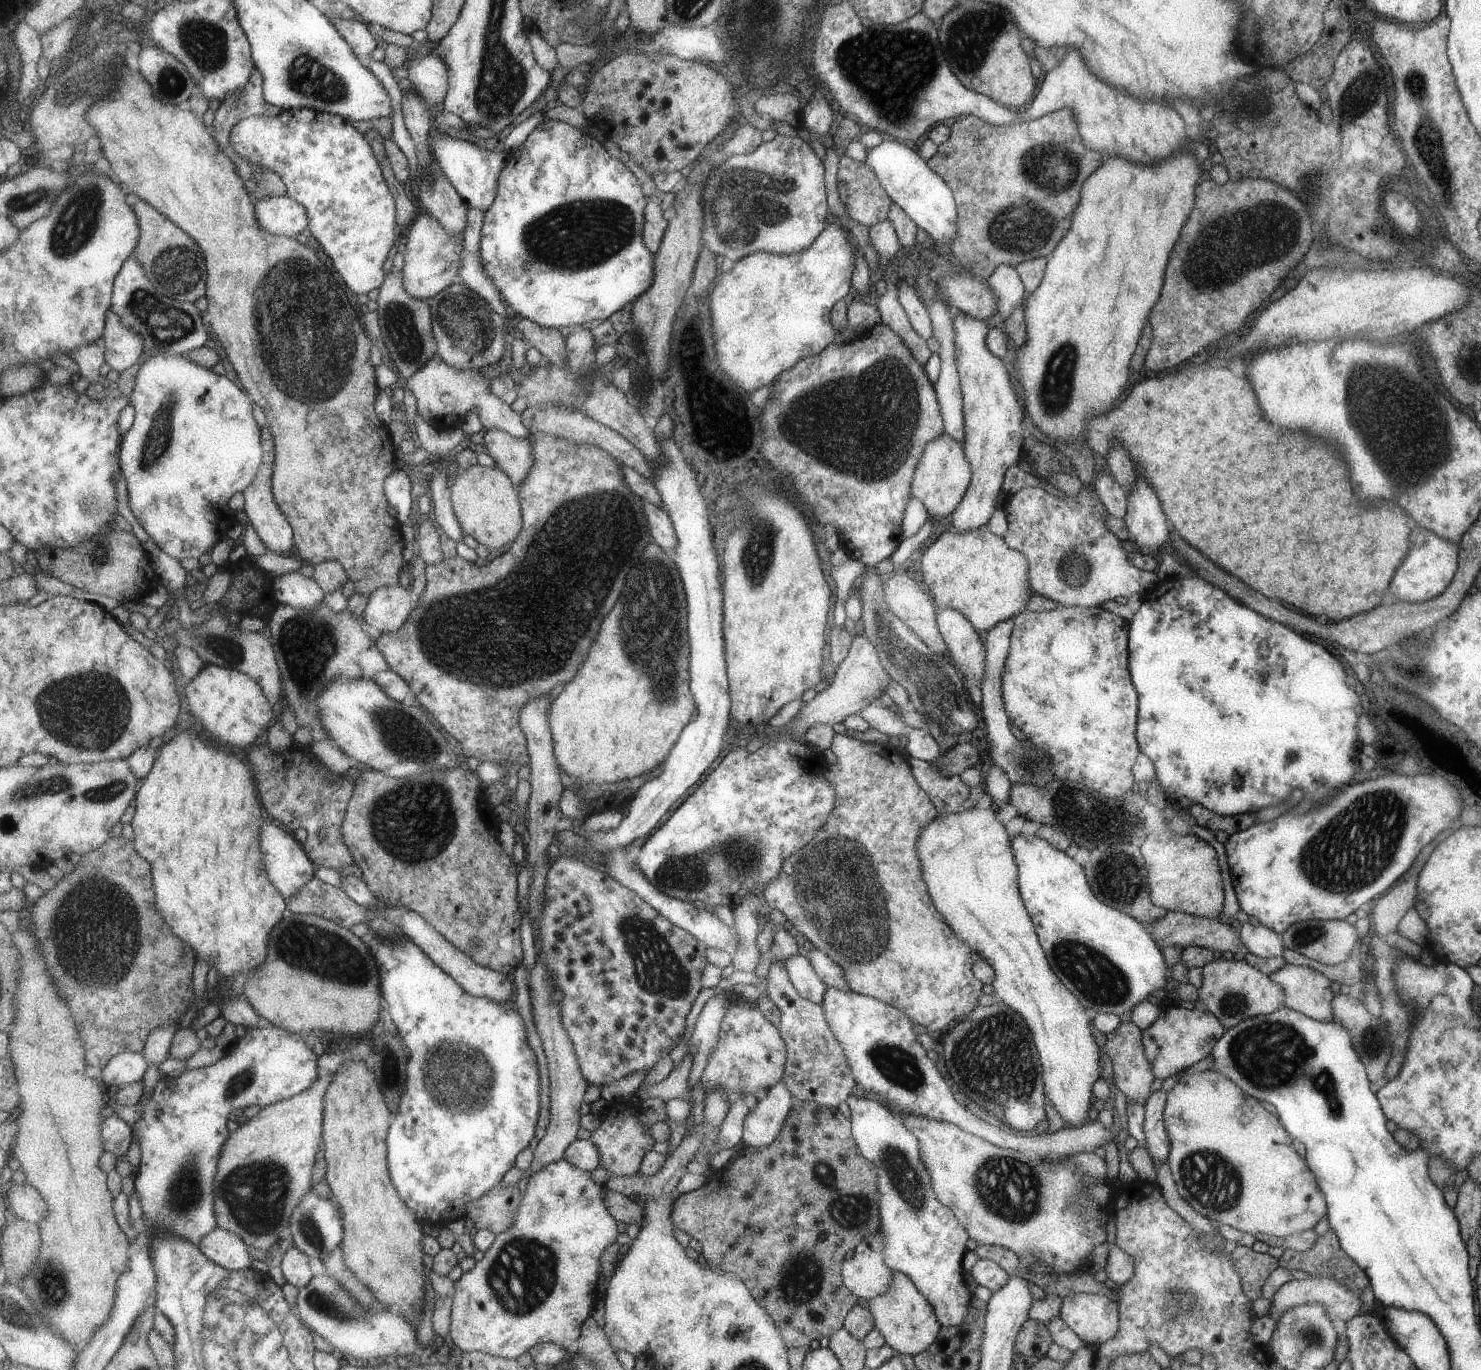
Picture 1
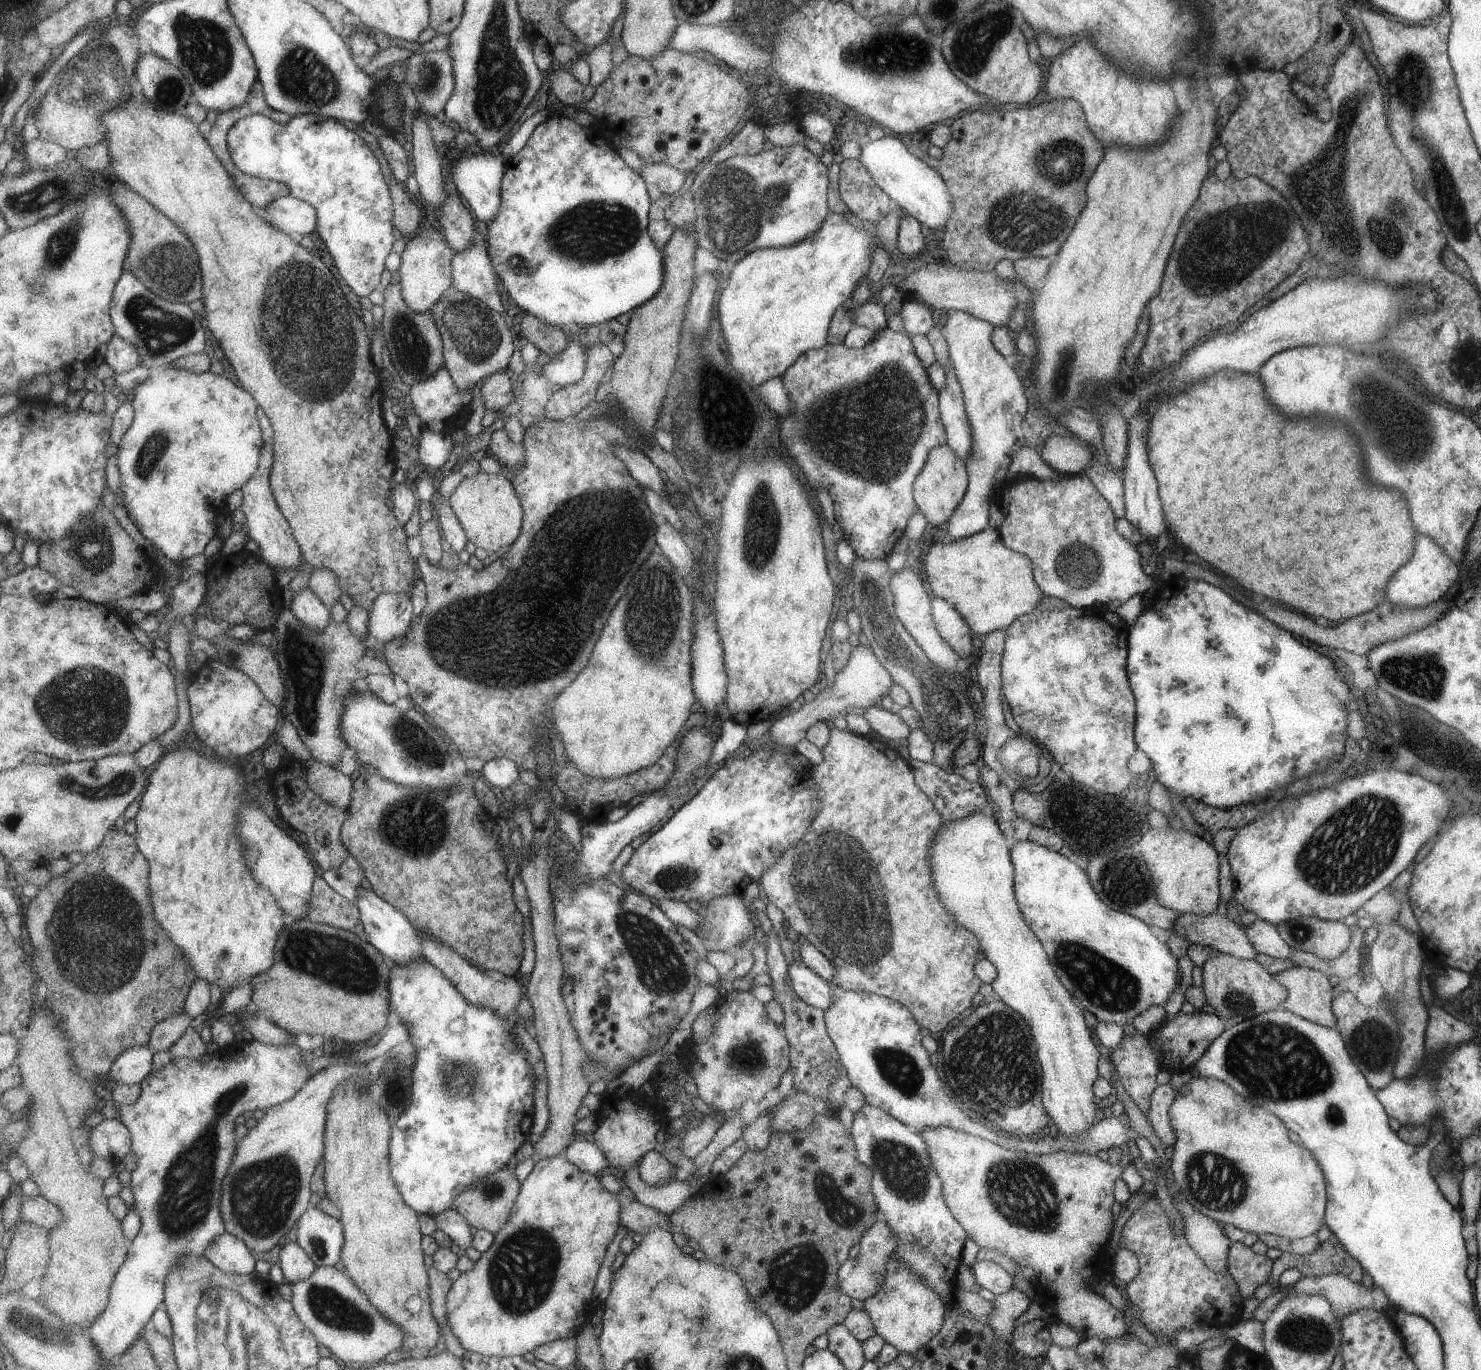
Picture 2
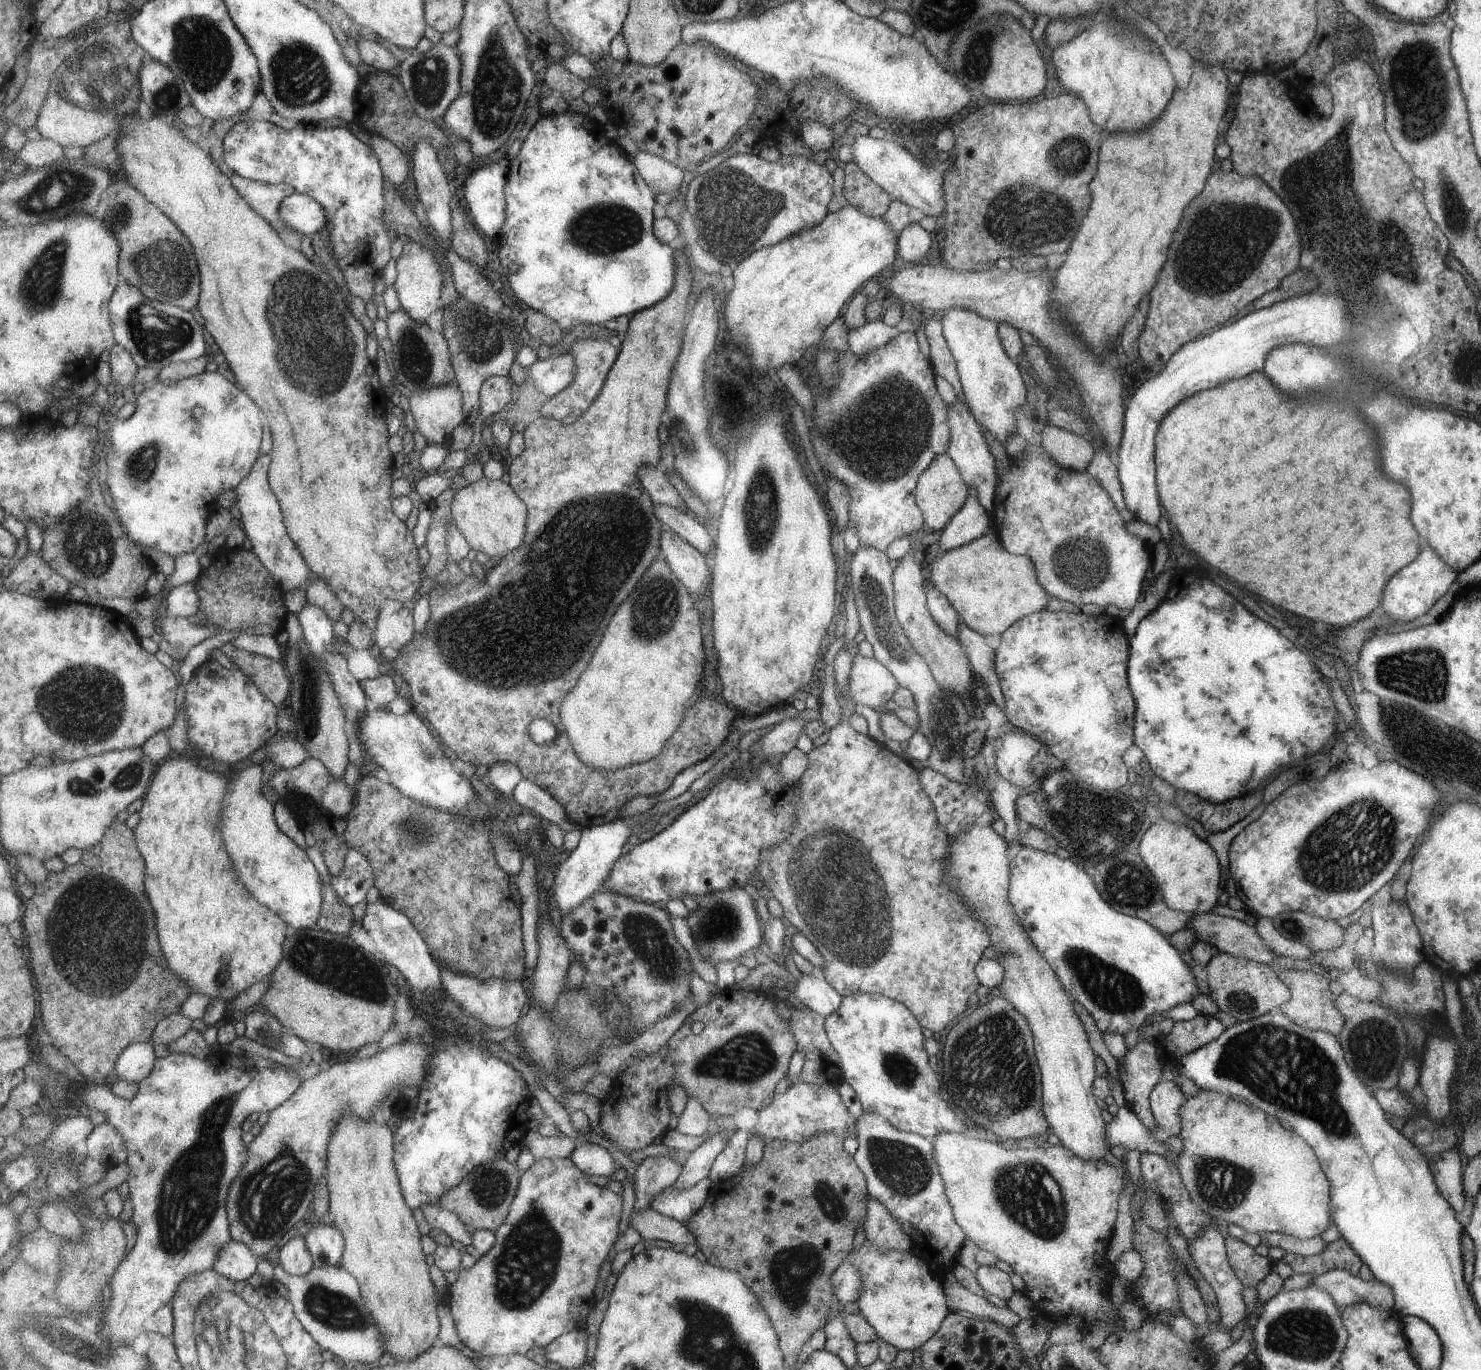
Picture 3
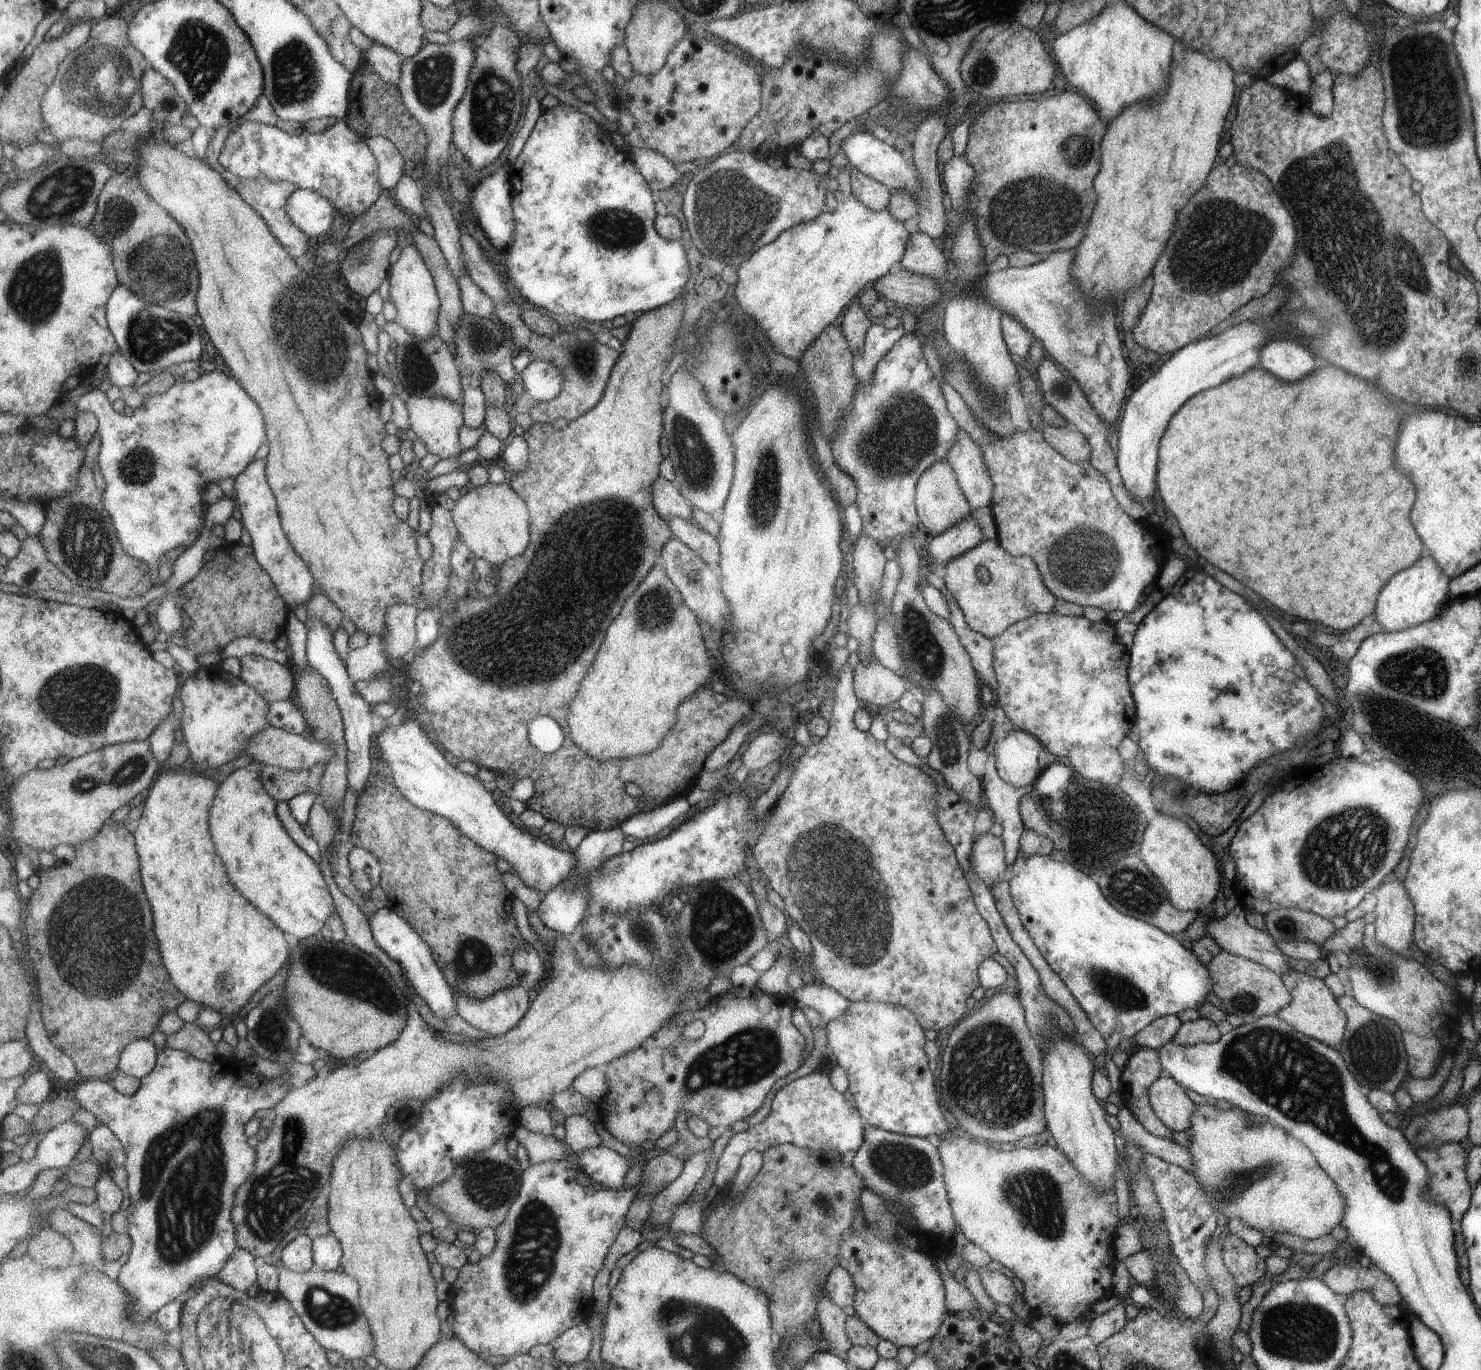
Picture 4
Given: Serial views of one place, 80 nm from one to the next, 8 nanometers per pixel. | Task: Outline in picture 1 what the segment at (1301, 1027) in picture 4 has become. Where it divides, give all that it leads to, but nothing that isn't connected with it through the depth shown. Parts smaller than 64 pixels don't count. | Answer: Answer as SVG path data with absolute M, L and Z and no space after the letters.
M1285 963L1269 980L1284 988L1282 1006L1318 1021L1332 1021L1330 980L1313 969Z

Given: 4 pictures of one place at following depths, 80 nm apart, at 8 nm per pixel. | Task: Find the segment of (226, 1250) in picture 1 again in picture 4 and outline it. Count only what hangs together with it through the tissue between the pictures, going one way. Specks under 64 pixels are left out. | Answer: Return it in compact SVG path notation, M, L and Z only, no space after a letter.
M237 1247L233 1256L225 1263L218 1277L238 1291L247 1291L257 1283L258 1260L249 1250Z

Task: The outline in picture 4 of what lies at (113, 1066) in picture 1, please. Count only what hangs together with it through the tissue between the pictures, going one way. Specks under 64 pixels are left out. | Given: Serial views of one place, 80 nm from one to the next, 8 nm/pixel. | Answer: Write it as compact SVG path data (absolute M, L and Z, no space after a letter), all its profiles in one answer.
M151 1038L134 1040L125 1047L118 1071L142 1079L155 1070L159 1053Z

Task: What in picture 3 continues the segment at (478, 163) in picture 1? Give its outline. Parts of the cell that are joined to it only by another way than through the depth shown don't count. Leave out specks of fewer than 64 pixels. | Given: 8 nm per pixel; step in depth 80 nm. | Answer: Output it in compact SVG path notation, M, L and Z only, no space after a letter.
M505 156L498 162L483 165L470 172L464 181L463 196L466 198L472 217L485 234L497 238L508 218L508 200L506 197L506 184L510 171L510 160Z

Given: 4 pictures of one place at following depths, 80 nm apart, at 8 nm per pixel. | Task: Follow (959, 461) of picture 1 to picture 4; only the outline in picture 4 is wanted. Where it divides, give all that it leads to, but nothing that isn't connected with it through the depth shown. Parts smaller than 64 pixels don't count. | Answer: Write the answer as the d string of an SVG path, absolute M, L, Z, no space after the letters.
M946 459L934 462L918 478L914 486L914 519L919 520L929 532L943 532L969 515L971 504L962 492L956 473Z

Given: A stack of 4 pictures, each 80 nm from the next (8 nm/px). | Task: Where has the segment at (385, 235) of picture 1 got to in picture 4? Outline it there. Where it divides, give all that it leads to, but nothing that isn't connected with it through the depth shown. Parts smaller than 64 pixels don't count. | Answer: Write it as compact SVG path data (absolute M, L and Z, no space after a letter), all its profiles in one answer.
M347 119L337 120L333 126L325 129L318 134L309 133L307 132L307 130L304 130L302 133L291 134L291 132L281 130L281 128L277 128L273 125L249 121L240 124L239 127L233 129L229 133L229 136L226 138L224 149L220 154L220 161L227 170L230 170L234 175L237 175L241 178L258 179L259 177L264 177L265 179L271 179L274 181L289 181L295 183L299 189L316 190L323 196L326 196L331 201L331 204L334 204L336 206L336 210L344 215L345 222L349 222L348 219L351 219L349 218L349 216L353 217L352 222L355 222L355 219L357 219L358 217L363 217L376 204L377 200L380 199L381 193L384 190L380 183L380 164L378 163L377 157L375 156L375 154L373 154L372 149L369 148L367 139L361 136L358 132L355 132L350 127Z

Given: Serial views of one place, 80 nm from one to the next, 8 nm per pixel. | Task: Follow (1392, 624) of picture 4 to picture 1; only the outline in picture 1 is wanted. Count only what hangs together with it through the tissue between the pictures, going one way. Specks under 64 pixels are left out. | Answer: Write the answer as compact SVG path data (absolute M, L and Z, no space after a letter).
M1417 526L1412 528L1409 540L1408 554L1404 556L1388 584L1387 599L1421 603L1441 595L1455 578L1456 568L1459 566L1459 548L1433 534L1433 531Z

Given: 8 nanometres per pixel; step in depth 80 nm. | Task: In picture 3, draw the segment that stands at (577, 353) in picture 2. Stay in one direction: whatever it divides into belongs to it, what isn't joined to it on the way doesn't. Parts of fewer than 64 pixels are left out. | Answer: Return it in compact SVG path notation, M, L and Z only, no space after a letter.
M567 351L557 357L537 360L526 369L538 391L551 398L565 390L576 379L576 358Z

